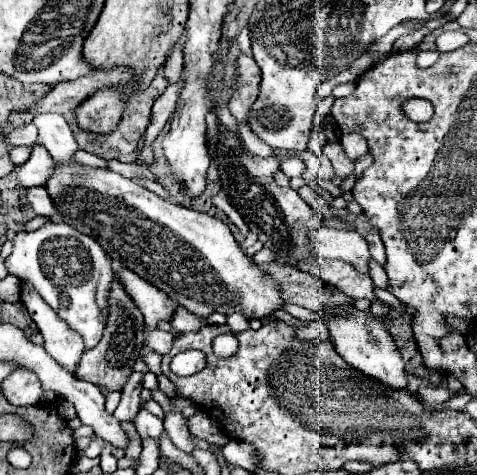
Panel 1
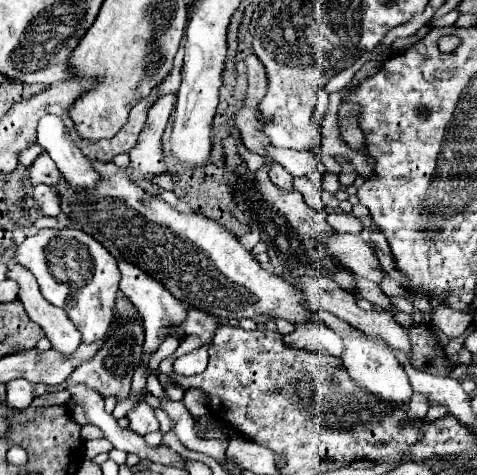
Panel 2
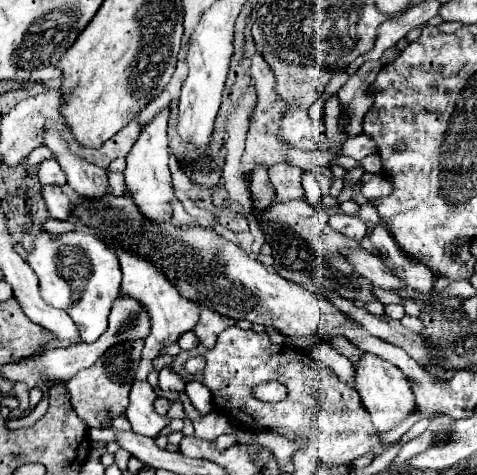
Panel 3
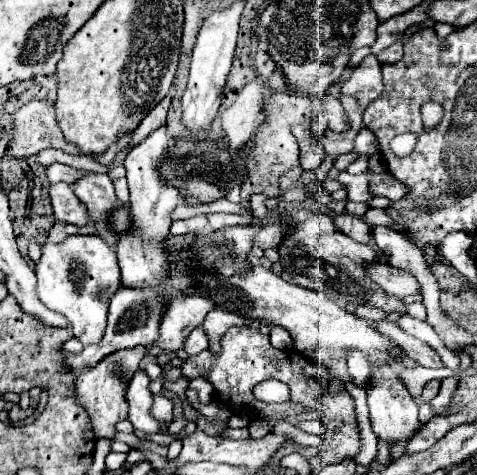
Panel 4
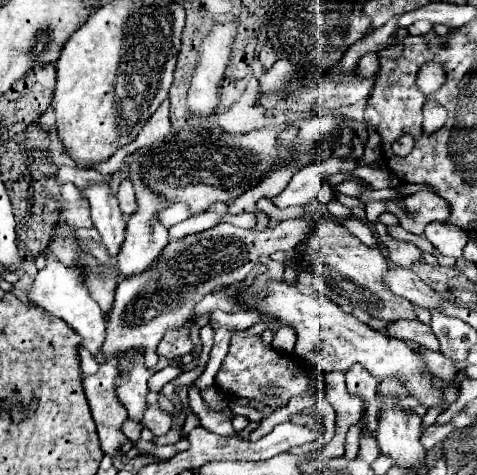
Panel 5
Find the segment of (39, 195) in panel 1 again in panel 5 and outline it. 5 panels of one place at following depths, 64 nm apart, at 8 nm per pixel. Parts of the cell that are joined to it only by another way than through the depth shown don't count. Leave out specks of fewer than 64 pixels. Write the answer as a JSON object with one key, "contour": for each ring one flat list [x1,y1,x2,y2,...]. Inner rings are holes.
{"contour":[[74,184,62,186,62,200,60,200,60,218,72,224,74,228,92,228,88,200,80,196,80,190]]}

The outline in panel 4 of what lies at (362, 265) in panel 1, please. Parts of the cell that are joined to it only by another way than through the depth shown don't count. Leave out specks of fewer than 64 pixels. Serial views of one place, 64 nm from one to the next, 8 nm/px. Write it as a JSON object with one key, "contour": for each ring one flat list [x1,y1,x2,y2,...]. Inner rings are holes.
{"contour":[[376,262,376,264,370,264,368,266,368,276,380,288,384,288,384,292,394,294,398,298,420,294,418,280,410,272,406,272,406,270,400,270,400,268,394,268,394,266]]}

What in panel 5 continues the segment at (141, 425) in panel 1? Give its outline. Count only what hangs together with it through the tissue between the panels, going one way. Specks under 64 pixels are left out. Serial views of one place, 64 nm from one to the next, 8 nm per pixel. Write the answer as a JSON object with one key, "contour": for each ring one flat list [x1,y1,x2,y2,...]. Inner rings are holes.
{"contour":[[128,350,118,354,120,362,120,374,116,378,116,396,120,404,126,408,128,416,132,420,142,420,144,410,146,410,146,394,148,394,148,378,160,369,168,365,174,365,174,362,166,358,159,357,158,365,150,370,144,364,144,350]]}

